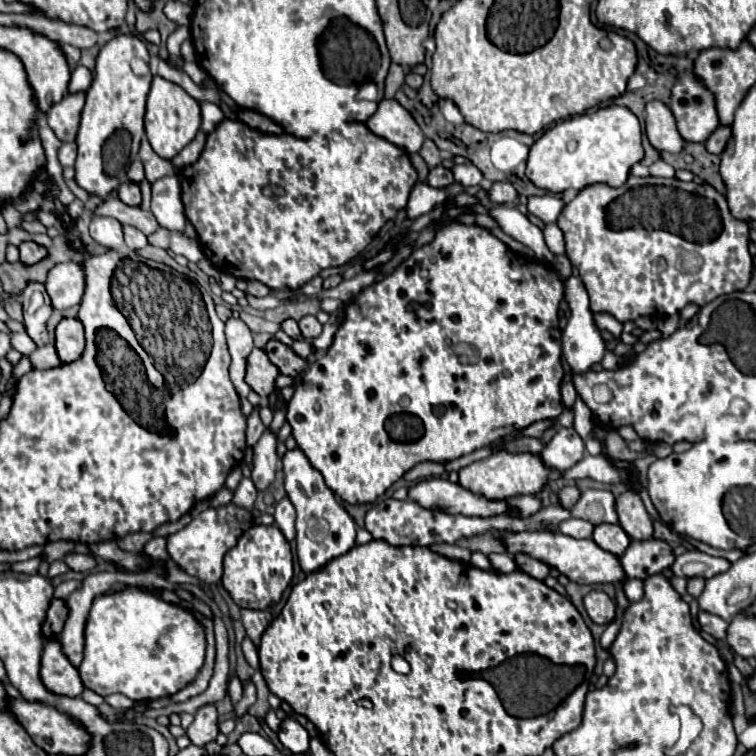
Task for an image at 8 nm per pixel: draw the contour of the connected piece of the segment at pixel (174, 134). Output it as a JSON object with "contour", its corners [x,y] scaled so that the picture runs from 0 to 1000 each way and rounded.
{"contour":[[[202,102],[200,120],[194,126],[194,149],[190,169],[202,200],[216,210],[229,210],[245,192],[250,192],[266,168],[266,142],[242,115],[216,102]]]}

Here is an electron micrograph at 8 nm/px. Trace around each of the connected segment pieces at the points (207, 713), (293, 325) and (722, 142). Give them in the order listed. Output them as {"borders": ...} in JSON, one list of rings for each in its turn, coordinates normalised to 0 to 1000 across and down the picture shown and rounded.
{"borders":[[[[269,933],[258,943],[258,954],[250,959],[247,975],[253,978],[255,985],[269,988],[271,983],[282,980],[287,975],[287,970],[290,970],[290,964],[287,964],[287,938],[284,938],[284,933]]],[[[388,422],[374,425],[374,427],[372,427],[372,435],[374,435],[388,451],[398,451],[398,448],[401,448],[401,446],[398,446],[398,438],[396,438],[396,430],[393,430],[393,425],[388,425]]],[[[951,165],[951,168],[938,179],[938,184],[933,187],[935,200],[951,205],[951,202],[959,197],[964,181],[967,181],[967,168],[962,168],[962,165]]]]}

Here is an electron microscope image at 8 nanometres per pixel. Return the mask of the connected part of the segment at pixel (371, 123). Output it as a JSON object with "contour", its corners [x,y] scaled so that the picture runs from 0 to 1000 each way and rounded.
{"contour":[[[504,131],[499,149],[483,165],[496,179],[512,184],[528,197],[536,197],[538,202],[552,202],[562,187],[557,168],[522,131]]]}

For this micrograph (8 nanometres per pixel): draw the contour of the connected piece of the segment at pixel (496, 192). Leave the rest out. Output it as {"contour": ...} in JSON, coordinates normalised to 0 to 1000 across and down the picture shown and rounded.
{"contour":[[[673,239],[652,242],[652,247],[647,250],[647,258],[652,269],[681,269],[684,266],[684,253]]]}

